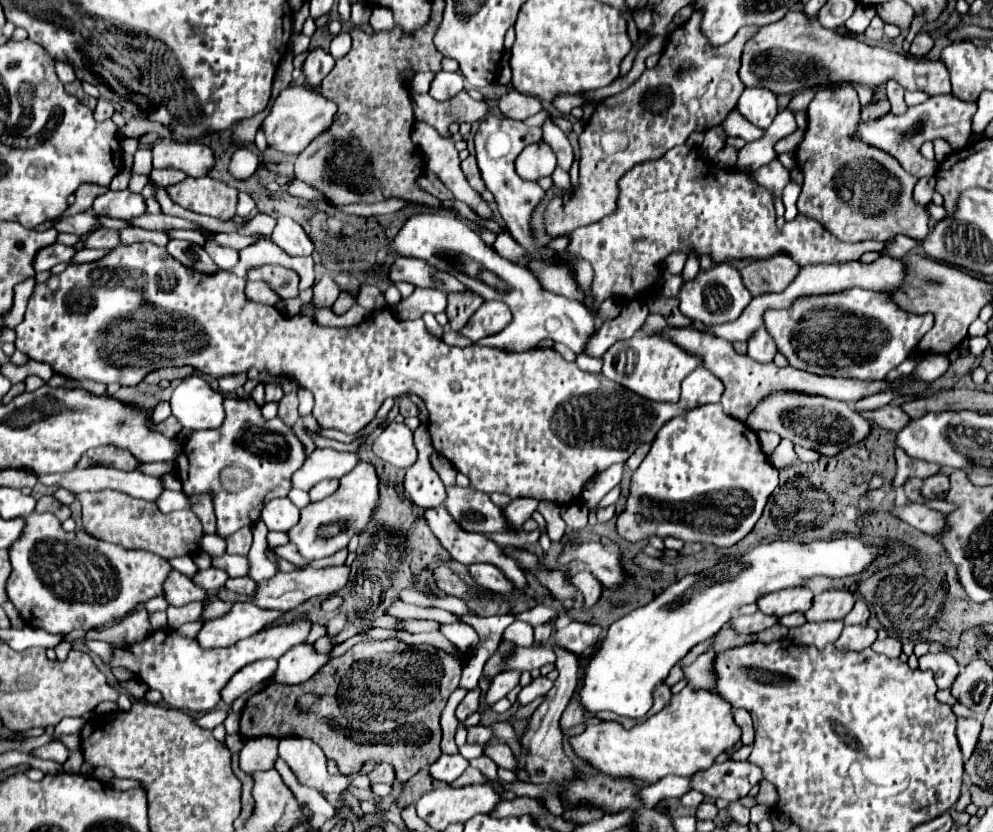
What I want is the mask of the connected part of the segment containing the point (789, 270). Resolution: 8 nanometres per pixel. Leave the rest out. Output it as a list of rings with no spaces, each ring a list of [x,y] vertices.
[[[779,254],[769,260],[755,260],[743,270],[739,270],[745,288],[753,296],[765,292],[783,292],[797,272],[799,268],[785,254]]]

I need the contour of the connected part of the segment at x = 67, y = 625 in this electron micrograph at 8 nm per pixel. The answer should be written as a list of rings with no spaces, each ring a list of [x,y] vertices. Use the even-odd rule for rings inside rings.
[[[31,512],[21,518],[25,520],[25,528],[21,536],[9,546],[9,560],[13,572],[7,580],[7,594],[27,626],[43,628],[53,634],[67,634],[77,628],[103,628],[119,618],[125,618],[139,602],[145,602],[153,596],[161,596],[163,578],[171,572],[171,566],[167,566],[165,558],[147,550],[127,550],[123,546],[97,540],[85,530],[65,532],[61,528],[61,522],[53,514]]]

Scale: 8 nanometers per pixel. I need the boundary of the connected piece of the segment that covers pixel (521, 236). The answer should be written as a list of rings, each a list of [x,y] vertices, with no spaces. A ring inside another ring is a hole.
[[[491,114],[491,118],[485,118],[475,136],[473,136],[473,144],[475,144],[475,156],[477,156],[477,164],[481,170],[481,178],[487,186],[487,190],[493,194],[495,202],[497,202],[497,210],[501,214],[501,218],[505,220],[505,228],[509,230],[509,234],[525,248],[529,250],[529,254],[533,258],[559,258],[561,252],[551,252],[551,250],[543,250],[541,244],[533,244],[531,238],[531,230],[529,230],[529,218],[533,208],[537,206],[537,202],[543,198],[543,190],[537,186],[537,182],[527,182],[523,178],[519,178],[515,174],[515,158],[517,154],[529,146],[541,140],[541,130],[539,128],[529,128],[523,122],[517,120],[509,120],[503,118],[499,114]],[[489,138],[493,138],[495,142],[489,142]]]

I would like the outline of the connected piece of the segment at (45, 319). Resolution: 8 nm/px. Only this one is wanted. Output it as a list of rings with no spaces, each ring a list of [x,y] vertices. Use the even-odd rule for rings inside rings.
[[[141,242],[141,244],[131,244],[131,246],[117,246],[111,250],[111,254],[107,254],[103,260],[99,262],[89,262],[89,264],[77,264],[77,266],[67,266],[57,278],[37,284],[27,310],[25,310],[25,318],[23,322],[15,328],[15,348],[25,352],[31,360],[37,362],[47,362],[53,372],[63,374],[67,378],[73,380],[95,380],[95,382],[103,382],[103,384],[111,384],[117,382],[121,386],[135,386],[139,384],[149,372],[157,370],[157,368],[165,368],[165,366],[193,366],[199,372],[211,374],[215,378],[221,376],[229,376],[229,374],[237,374],[237,372],[247,372],[251,366],[255,366],[257,370],[265,370],[269,374],[293,374],[299,382],[299,386],[307,388],[313,392],[315,396],[315,406],[313,406],[313,416],[319,422],[321,428],[335,428],[339,432],[345,434],[357,434],[359,430],[363,430],[377,414],[377,410],[381,408],[381,404],[385,402],[385,398],[391,396],[401,396],[403,392],[411,392],[417,394],[429,412],[429,436],[433,442],[433,448],[437,452],[441,452],[459,472],[463,472],[465,476],[471,478],[471,486],[479,492],[485,494],[507,494],[509,498],[535,498],[535,500],[547,500],[547,502],[555,502],[555,504],[571,504],[577,502],[581,498],[583,486],[595,478],[597,474],[601,474],[603,470],[607,470],[609,466],[617,464],[617,462],[625,462],[641,444],[651,442],[655,438],[655,434],[659,432],[659,428],[671,420],[675,414],[683,414],[683,410],[691,410],[691,406],[701,406],[701,404],[711,404],[711,402],[719,402],[721,394],[723,394],[723,382],[719,382],[719,378],[715,374],[711,374],[709,370],[705,370],[703,366],[699,370],[695,370],[693,374],[689,374],[683,380],[683,394],[681,400],[677,404],[659,404],[659,402],[647,402],[645,398],[639,398],[637,394],[633,394],[631,390],[619,386],[617,382],[609,382],[609,390],[605,390],[605,376],[603,374],[587,374],[581,372],[577,368],[575,362],[567,362],[563,360],[563,356],[557,350],[539,350],[539,348],[531,348],[525,352],[503,352],[499,348],[483,348],[477,344],[471,344],[469,348],[455,348],[449,346],[447,352],[447,344],[435,336],[431,336],[425,330],[423,320],[399,320],[393,316],[393,312],[387,310],[379,310],[371,314],[371,322],[365,320],[357,326],[351,328],[325,328],[319,326],[313,318],[303,318],[303,316],[295,316],[295,318],[285,318],[275,306],[265,306],[265,304],[255,304],[249,302],[243,294],[245,288],[245,280],[237,278],[233,274],[227,272],[219,272],[215,276],[207,276],[207,274],[199,274],[191,268],[185,268],[183,264],[179,264],[173,256],[169,256],[169,252],[161,246],[155,246],[151,242]],[[145,306],[153,308],[155,312],[163,312],[167,316],[145,316]]]

